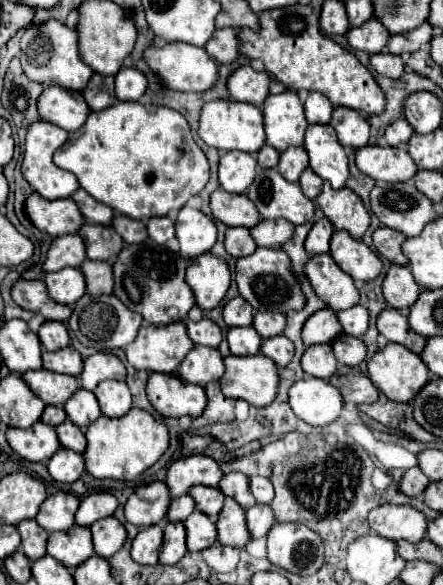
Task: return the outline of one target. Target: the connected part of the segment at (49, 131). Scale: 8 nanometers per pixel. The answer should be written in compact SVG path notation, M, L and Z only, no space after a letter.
M37 120L29 126L29 132L27 132L27 140L25 140L25 156L23 156L23 176L25 180L31 184L33 190L37 190L43 198L47 200L53 200L53 198L69 198L77 188L79 188L79 182L77 178L67 172L67 170L61 170L53 164L53 152L63 146L67 140L67 132L63 128L57 128L55 124L51 122L45 122L45 120Z

